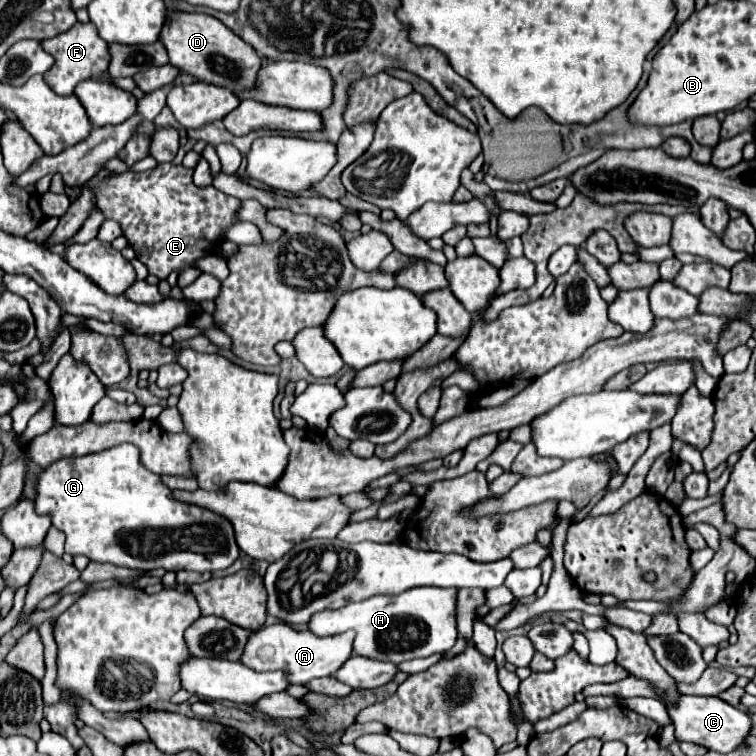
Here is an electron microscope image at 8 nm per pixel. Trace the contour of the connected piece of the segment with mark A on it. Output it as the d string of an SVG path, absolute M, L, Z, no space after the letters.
M279 621L249 635L249 643L245 645L241 661L253 671L285 671L285 675L289 675L289 683L307 685L311 679L333 675L349 659L353 637L353 631L317 637L309 631L297 631L291 625Z

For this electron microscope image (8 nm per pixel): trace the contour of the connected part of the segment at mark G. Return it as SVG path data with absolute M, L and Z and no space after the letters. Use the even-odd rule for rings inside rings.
M129 443L77 459L57 459L53 467L41 469L35 479L35 511L39 515L49 515L51 523L65 533L65 553L85 555L97 563L113 563L143 571L163 567L167 571L187 569L213 573L235 561L237 543L229 521L209 509L175 501L171 489L161 483L159 475L147 471L139 463L137 447Z

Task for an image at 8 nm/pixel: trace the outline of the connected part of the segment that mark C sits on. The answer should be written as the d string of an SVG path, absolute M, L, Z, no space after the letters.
M681 695L681 699L667 711L675 725L677 741L697 743L697 745L701 745L709 751L717 751L717 753L737 751L737 747L745 745L745 737L749 737L749 731L751 731L751 717L745 711L725 703L719 697Z

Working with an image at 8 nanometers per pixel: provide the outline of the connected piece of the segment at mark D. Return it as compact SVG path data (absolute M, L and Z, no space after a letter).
M171 11L161 31L161 43L167 47L171 65L197 77L199 81L225 87L235 95L253 89L259 69L263 67L263 59L257 55L257 51L253 51L253 47L249 47L249 43L245 43L239 35L233 35L219 19L203 13Z

